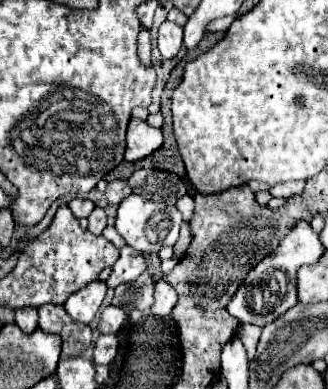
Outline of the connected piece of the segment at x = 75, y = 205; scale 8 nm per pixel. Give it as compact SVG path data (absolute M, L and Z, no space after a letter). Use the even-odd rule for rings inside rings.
M72 199L72 201L68 203L68 207L70 207L70 211L74 213L74 217L78 217L78 219L86 219L86 217L92 213L94 203L88 201L88 199Z

